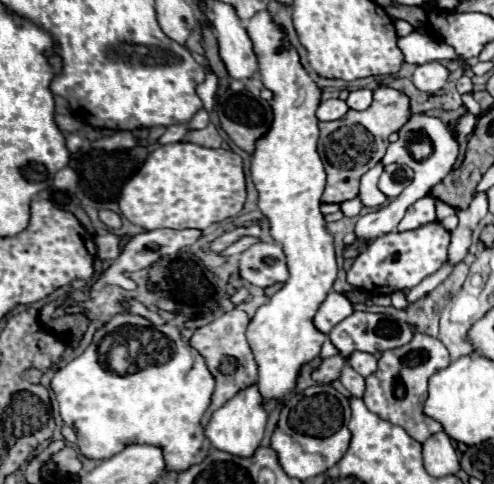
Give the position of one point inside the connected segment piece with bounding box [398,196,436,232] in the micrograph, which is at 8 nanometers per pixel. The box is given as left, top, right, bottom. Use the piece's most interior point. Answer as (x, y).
(421, 212)

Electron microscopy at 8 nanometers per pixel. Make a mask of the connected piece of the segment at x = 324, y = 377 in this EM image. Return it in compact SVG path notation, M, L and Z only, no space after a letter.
M332 356L332 358L324 358L322 366L312 374L318 382L332 382L340 376L340 368L344 366L344 358L342 356Z

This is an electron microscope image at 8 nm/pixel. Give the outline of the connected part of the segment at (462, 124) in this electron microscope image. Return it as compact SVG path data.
M466 112L466 114L456 122L456 138L458 138L458 142L464 140L464 138L474 130L474 124L476 124L476 116L472 116L470 112Z

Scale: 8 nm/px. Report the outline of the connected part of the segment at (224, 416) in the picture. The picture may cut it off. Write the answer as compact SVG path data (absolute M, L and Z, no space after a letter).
M250 386L242 392L238 392L232 400L228 400L222 408L218 408L212 414L212 420L208 422L204 434L216 450L228 452L232 456L248 456L250 458L252 452L256 452L256 448L262 442L266 420L268 420L268 412L266 412L266 406L262 404L260 392L256 386Z

